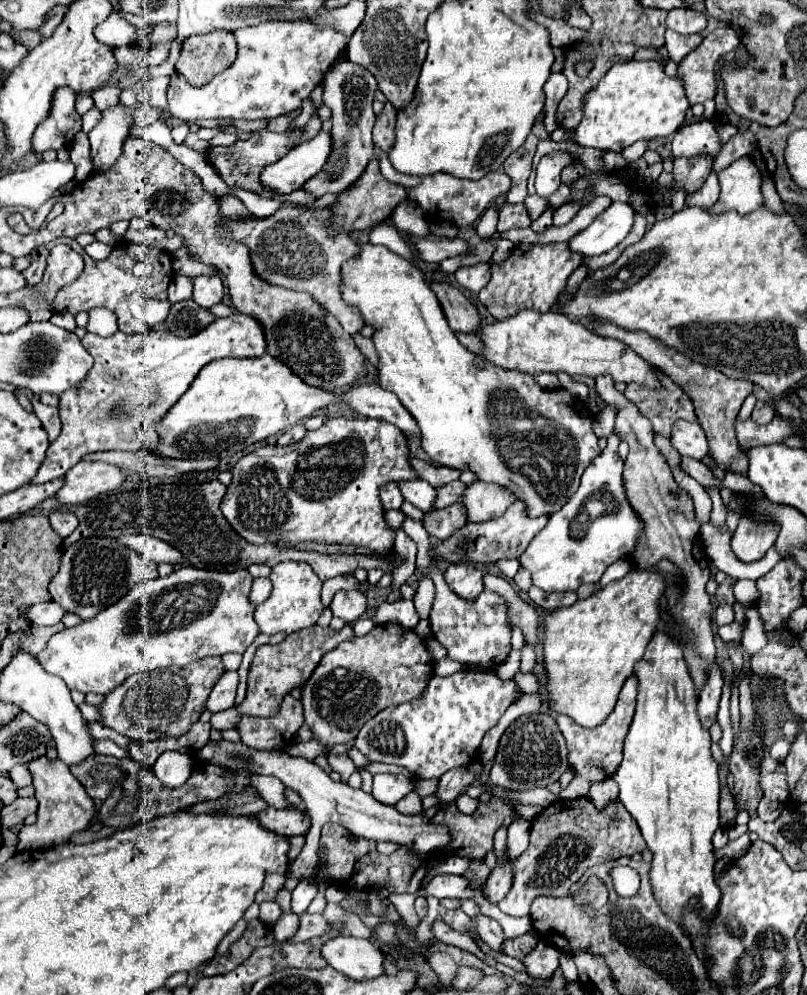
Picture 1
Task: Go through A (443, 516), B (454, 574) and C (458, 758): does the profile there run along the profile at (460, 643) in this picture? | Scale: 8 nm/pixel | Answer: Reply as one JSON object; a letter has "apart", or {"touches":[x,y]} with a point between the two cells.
{"A":{"touches":[425,529]},"B":{"touches":[456,592]},"C":{"touches":[479,669]}}

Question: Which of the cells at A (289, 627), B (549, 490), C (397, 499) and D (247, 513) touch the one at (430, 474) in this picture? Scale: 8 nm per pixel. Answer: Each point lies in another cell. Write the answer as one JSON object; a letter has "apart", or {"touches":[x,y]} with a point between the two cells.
{"A":"apart","B":{"touches":[444,465]},"C":"apart","D":{"touches":[413,468]}}

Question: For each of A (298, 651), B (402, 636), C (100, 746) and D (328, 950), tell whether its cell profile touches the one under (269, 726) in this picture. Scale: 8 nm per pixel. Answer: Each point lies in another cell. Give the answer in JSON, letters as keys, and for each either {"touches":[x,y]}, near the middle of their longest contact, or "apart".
{"A":{"touches":[260,716]},"B":{"touches":[302,712]},"C":"apart","D":"apart"}

